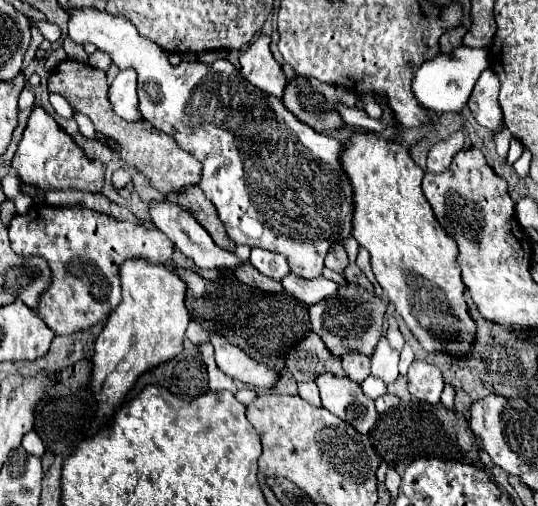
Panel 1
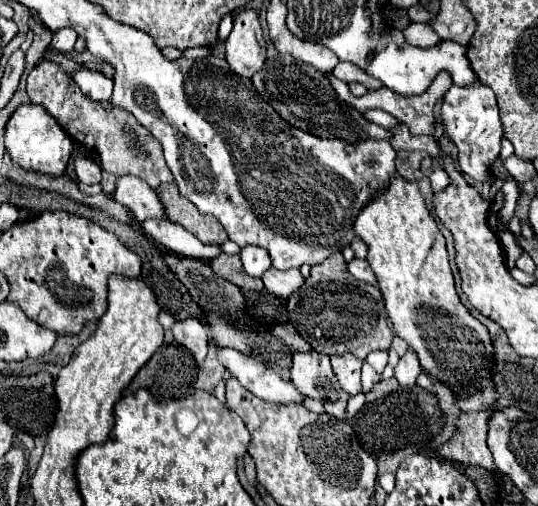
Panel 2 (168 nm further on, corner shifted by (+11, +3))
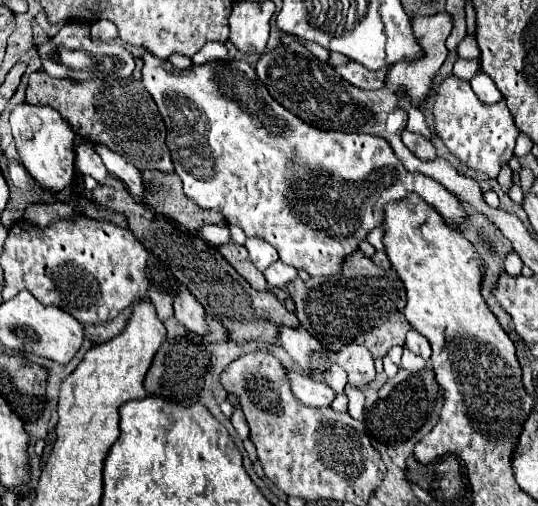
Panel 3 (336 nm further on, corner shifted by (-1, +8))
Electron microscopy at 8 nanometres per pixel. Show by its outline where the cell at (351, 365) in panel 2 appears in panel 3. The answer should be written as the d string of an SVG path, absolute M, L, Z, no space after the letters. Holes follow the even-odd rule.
M342 346L342 350L336 354L336 362L346 370L348 374L348 384L350 386L366 386L374 380L374 358L364 346Z

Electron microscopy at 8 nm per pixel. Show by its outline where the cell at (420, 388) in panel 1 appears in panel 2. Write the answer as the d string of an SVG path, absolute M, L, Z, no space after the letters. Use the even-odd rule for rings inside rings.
M410 349L404 357L400 357L400 363L396 365L396 379L402 387L410 389L416 385L416 379L420 373L422 373L422 367L420 367L418 355Z

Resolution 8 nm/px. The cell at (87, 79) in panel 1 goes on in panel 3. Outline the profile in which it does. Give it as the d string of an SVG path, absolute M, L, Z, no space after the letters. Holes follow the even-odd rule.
M36 72L28 80L26 102L32 106L52 106L86 142L104 144L124 156L138 170L174 172L170 150L166 146L166 126L156 110L152 96L136 78L106 76L92 80L52 78L46 72Z

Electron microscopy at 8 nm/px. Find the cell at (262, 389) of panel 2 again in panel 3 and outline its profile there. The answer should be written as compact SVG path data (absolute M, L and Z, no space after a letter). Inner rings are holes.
M288 370L288 378L290 378L290 384L292 384L292 392L306 406L314 406L314 408L330 406L332 400L336 398L336 390L332 390L324 382L316 382L316 380L312 380L308 376L302 376L294 370Z

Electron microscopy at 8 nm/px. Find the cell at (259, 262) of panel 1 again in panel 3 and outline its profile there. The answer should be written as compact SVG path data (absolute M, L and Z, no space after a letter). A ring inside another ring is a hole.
M248 238L244 246L246 246L248 254L250 254L250 262L252 262L260 272L264 272L272 262L278 260L276 248L272 248L272 246L270 246L266 240L262 240L262 238Z

